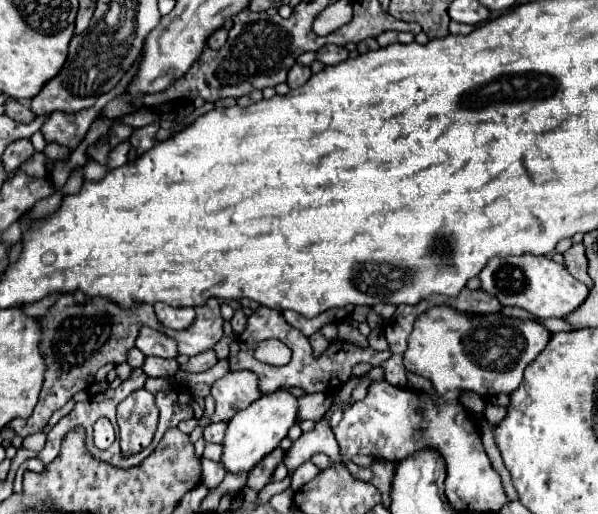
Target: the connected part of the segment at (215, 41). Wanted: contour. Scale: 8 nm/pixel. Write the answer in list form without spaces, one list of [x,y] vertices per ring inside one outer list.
[[[218,28],[216,32],[212,32],[212,34],[208,36],[206,44],[208,44],[212,50],[218,50],[218,48],[222,48],[222,46],[224,46],[226,38],[228,38],[228,32],[226,32],[226,28]]]

